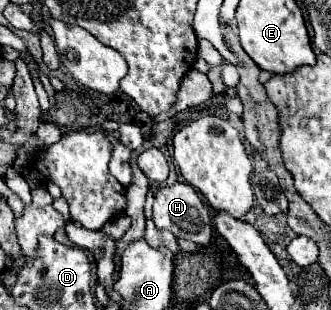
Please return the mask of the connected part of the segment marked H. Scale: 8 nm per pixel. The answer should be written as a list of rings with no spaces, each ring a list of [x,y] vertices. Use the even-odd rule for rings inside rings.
[[[175,183],[175,185],[161,185],[155,191],[155,203],[153,203],[153,223],[157,229],[169,229],[175,237],[195,241],[197,245],[207,245],[211,241],[211,217],[209,207],[201,201],[199,193],[187,185],[187,183]]]

